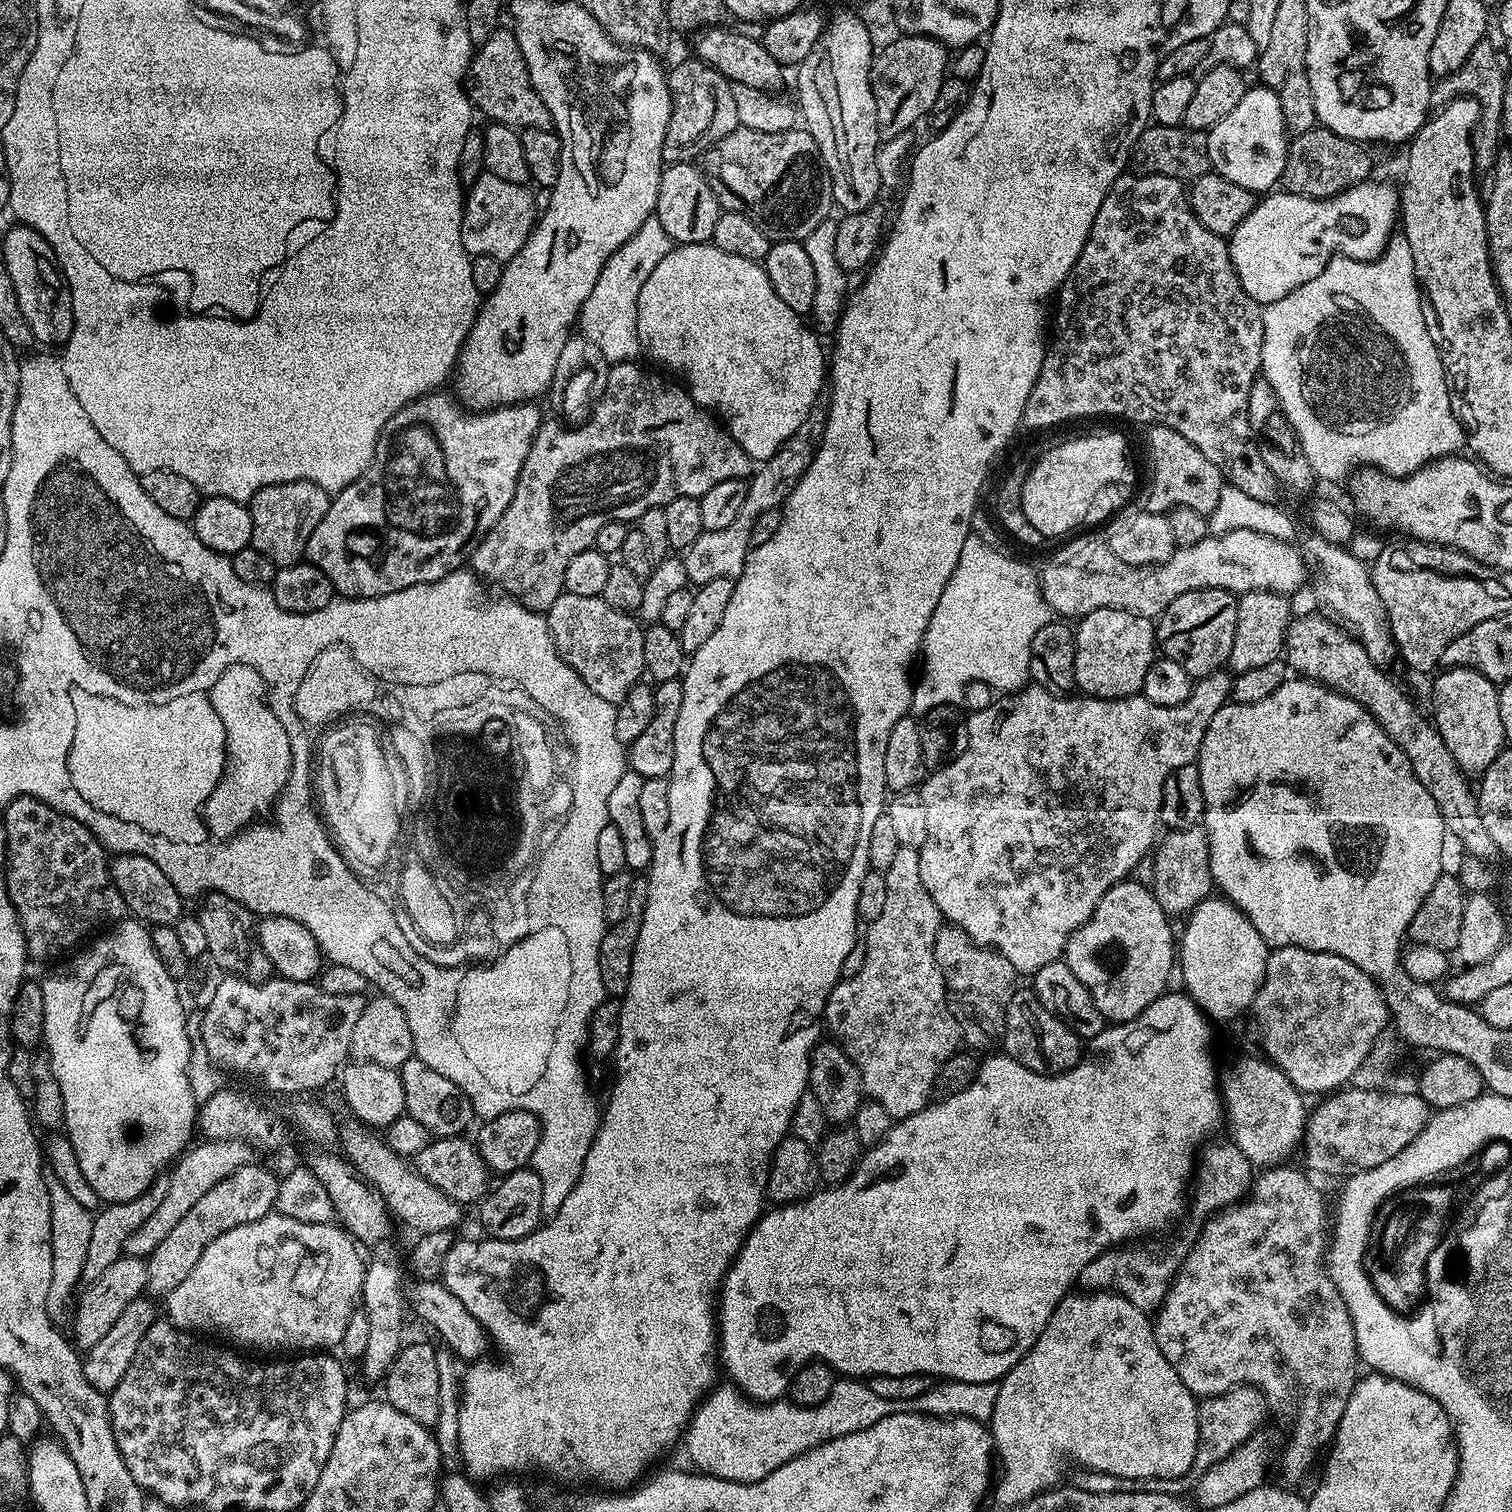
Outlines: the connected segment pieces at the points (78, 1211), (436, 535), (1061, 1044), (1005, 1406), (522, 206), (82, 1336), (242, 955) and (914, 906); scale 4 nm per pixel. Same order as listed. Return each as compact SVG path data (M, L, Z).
M45 1171L44 1181L46 1194L50 1194L50 1258L54 1258L54 1270L50 1274L50 1294L46 1294L46 1310L51 1320L60 1322L64 1315L69 1315L70 1305L82 1284L82 1270L86 1266L86 1253L90 1247L93 1213L88 1212L86 1206L81 1206L66 1191L66 1186L62 1186L58 1178L54 1178L52 1172Z
M433 390L427 396L420 396L417 400L411 400L398 414L386 422L380 436L376 439L376 453L372 459L372 465L364 471L350 486L346 486L341 492L331 497L326 518L318 522L314 534L310 534L308 551L306 553L307 563L318 566L326 578L330 578L333 589L341 597L353 600L369 600L375 596L394 594L398 590L406 590L415 584L429 584L446 578L446 574L461 571L465 567L470 556L470 549L477 543L479 537L486 535L498 522L510 506L510 498L514 498L516 479L520 477L522 466L526 462L526 454L530 454L532 440L538 434L542 423L540 412L532 402L521 402L518 404L505 404L503 408L489 408L487 410L469 410L463 407L451 391Z
M1028 986L1017 987L1016 993L1010 998L1010 1006L1006 1006L1006 1030L1002 1048L1007 1056L1043 1076L1069 1072L1082 1059L1080 1037L1074 1034L1074 1030L1070 1030L1070 1026L1054 1018L1054 1014L1050 1014L1050 1010L1042 1006L1035 991Z
M1076 1290L1062 1297L1054 1314L1050 1314L1050 1322L1046 1322L1046 1330L1042 1330L1038 1342L1034 1342L1031 1350L1004 1375L999 1385L998 1402L994 1402L994 1414L990 1421L994 1456L999 1468L998 1479L994 1484L994 1496L996 1492L997 1502L1008 1510L1014 1510L1030 1498L1057 1487L1061 1483L1060 1475L1063 1474L1068 1460L1077 1460L1081 1464L1079 1467L1089 1472L1105 1472L1111 1476L1131 1480L1178 1480L1187 1477L1188 1471L1193 1471L1200 1445L1200 1410L1197 1397L1193 1396L1190 1390L1186 1390L1174 1366L1170 1366L1162 1350L1158 1350L1156 1330L1149 1313L1138 1310L1134 1302L1122 1298L1117 1292Z
M488 171L481 172L479 178L467 189L464 197L464 217L462 218L462 246L466 246L469 256L498 258L506 262L522 250L526 238L536 227L538 204L523 184L506 182Z
M127 1254L120 1256L118 1262L113 1262L105 1272L98 1274L96 1281L87 1285L79 1293L74 1304L70 1336L75 1347L80 1350L87 1350L98 1346L98 1341L114 1327L114 1322L118 1322L122 1310L126 1310L126 1306L130 1306L130 1302L141 1299L145 1295L147 1286L147 1263L143 1259Z
M210 892L207 893L203 897L204 900L200 904L200 912L198 911L198 919L200 921L200 925L202 926L202 930L206 934L206 946L208 947L208 954L207 954L207 959L209 961L213 960L214 963L217 964L218 967L221 968L221 973L224 974L231 974L234 976L242 976L246 978L247 980L266 980L269 979L273 975L273 970L272 970L272 963L270 962L270 958L266 958L266 954L262 950L262 946L256 941L256 926L258 923L257 917L248 909L246 906L242 906L240 903L238 903L237 900L234 898L230 898L226 894L222 894L221 892Z
M900 848L898 855L895 856L894 862L890 866L890 870L886 870L883 874L886 878L886 907L883 908L882 914L878 914L878 918L874 918L867 925L868 937L863 937L862 940L866 950L866 958L862 962L862 970L858 970L858 974L841 979L840 983L833 986L831 994L828 995L828 1004L824 1007L822 1013L822 1020L823 1023L828 1023L829 1030L836 1035L833 1036L835 1043L843 1048L844 1053L851 1058L858 1070L860 1087L866 1093L867 1099L876 1101L877 1104L882 1106L882 1110L889 1112L892 1117L903 1118L905 1116L913 1116L918 1110L928 1107L934 1096L938 1070L949 1058L956 1055L961 1047L962 1037L954 1014L950 1014L950 1006L944 989L944 979L934 958L934 942L938 938L938 930L942 927L942 917L938 906L934 906L934 898L930 898L930 894L926 894L926 886L922 886L920 849Z

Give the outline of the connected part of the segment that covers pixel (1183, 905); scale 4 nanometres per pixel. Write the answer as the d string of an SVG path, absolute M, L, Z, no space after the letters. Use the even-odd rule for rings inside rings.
M1203 826L1194 828L1177 828L1167 833L1168 837L1161 839L1155 845L1153 857L1153 880L1150 883L1154 898L1158 906L1167 912L1169 917L1183 917L1196 909L1203 900L1209 899L1213 895L1214 885L1210 874L1210 846L1208 845L1208 835Z

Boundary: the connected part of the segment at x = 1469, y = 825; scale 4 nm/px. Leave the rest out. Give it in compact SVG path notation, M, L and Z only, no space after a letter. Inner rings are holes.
M1327 615L1304 616L1293 619L1288 626L1286 639L1286 663L1293 673L1306 680L1317 680L1341 692L1344 696L1354 698L1382 726L1382 730L1393 742L1408 755L1412 769L1426 786L1430 798L1434 798L1434 806L1438 806L1438 814L1442 814L1445 829L1465 848L1469 856L1492 862L1498 853L1490 833L1482 822L1480 807L1476 801L1477 793L1468 783L1469 777L1454 762L1454 754L1446 750L1446 742L1442 742L1442 734L1438 734L1435 723L1428 720L1416 709L1411 698L1391 680L1389 673L1378 665L1372 664L1367 652L1351 631L1343 632L1339 623L1333 622Z

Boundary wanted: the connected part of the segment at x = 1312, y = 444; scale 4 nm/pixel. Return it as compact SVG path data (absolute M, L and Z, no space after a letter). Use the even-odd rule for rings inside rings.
M1402 234L1393 235L1388 241L1388 248L1383 256L1376 260L1355 260L1342 255L1332 257L1326 270L1318 274L1318 278L1310 278L1306 286L1298 286L1293 292L1286 294L1286 298L1278 298L1278 302L1263 305L1264 345L1260 355L1260 370L1263 379L1268 380L1270 386L1274 386L1278 394L1278 402L1286 418L1292 423L1296 436L1304 443L1304 453L1312 464L1313 473L1319 479L1321 476L1324 480L1342 479L1343 481L1349 473L1361 466L1379 468L1389 476L1409 476L1412 472L1417 472L1424 464L1438 460L1441 456L1459 453L1465 447L1464 427L1460 425L1450 406L1450 394L1444 381L1444 367L1438 350L1434 346L1434 338L1430 338L1428 319L1424 316L1425 307L1420 281L1417 280L1414 270L1414 254L1410 254L1410 242L1406 242Z

